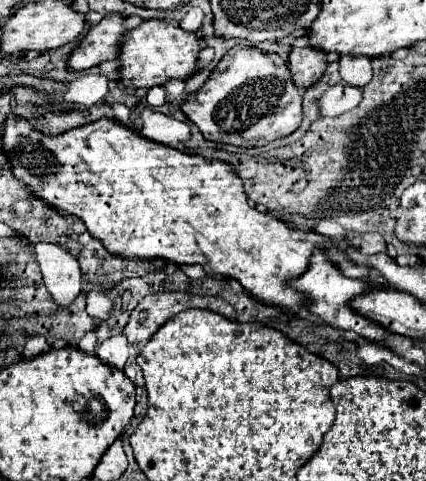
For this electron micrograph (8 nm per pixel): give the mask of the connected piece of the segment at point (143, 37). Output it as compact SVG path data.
M150 19L128 31L120 43L120 81L130 81L134 87L154 87L162 85L166 79L188 79L198 71L200 37L196 33L184 31L180 25L172 25L160 19Z

